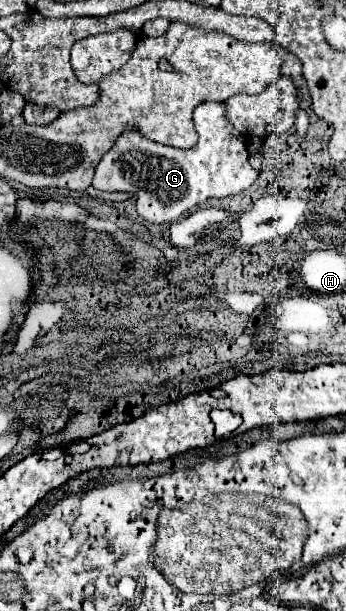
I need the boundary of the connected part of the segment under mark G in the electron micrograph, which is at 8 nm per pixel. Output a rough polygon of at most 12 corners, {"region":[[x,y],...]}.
{"region":[[223,103],[193,109],[199,141],[117,137],[93,187],[173,223],[257,179]]}

